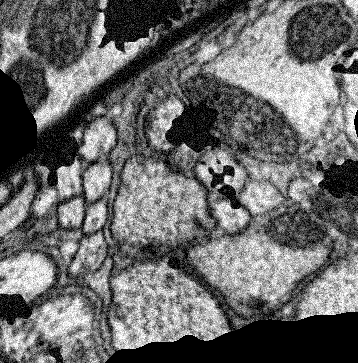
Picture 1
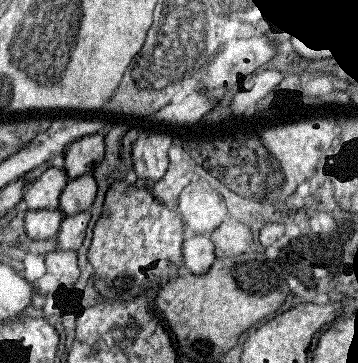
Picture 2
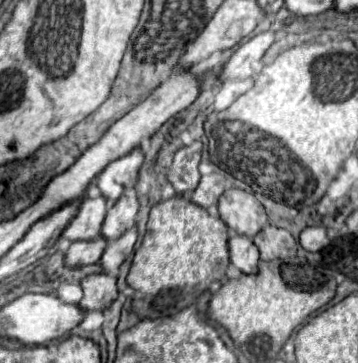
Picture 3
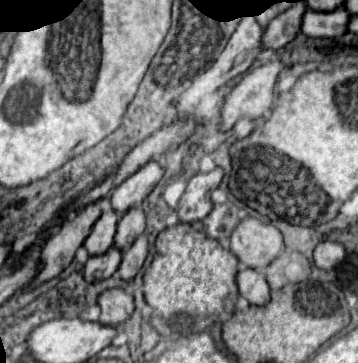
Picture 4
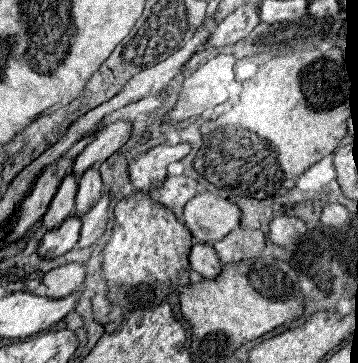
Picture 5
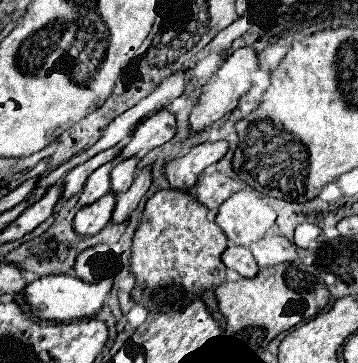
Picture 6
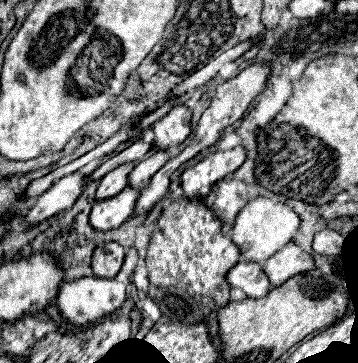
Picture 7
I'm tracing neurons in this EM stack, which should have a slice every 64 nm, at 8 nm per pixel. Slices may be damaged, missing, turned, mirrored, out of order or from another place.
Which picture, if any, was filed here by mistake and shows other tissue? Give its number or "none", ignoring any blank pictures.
none

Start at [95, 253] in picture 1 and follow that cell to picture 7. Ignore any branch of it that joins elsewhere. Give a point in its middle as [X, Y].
[107, 262]

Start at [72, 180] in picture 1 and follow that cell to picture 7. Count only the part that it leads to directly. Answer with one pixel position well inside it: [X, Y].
[115, 181]

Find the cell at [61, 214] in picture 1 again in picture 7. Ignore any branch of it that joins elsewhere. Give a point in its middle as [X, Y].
[109, 215]

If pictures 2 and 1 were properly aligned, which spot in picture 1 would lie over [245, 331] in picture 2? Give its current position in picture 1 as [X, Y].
[297, 286]

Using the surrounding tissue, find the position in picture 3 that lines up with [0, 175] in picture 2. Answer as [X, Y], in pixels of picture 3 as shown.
[29, 218]

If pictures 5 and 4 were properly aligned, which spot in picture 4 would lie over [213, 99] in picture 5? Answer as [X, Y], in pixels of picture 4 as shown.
[248, 117]

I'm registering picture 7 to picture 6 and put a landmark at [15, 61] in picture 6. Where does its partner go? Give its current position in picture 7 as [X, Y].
[19, 62]

